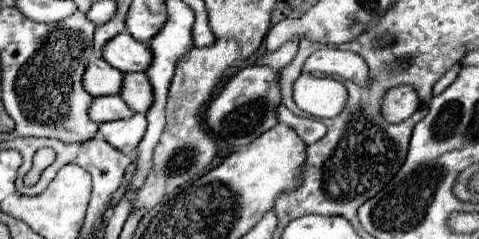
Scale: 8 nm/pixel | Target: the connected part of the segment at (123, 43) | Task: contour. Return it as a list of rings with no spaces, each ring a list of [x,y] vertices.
[[[120,33],[110,39],[102,55],[112,67],[120,69],[122,73],[144,71],[148,69],[148,63],[152,63],[152,53],[148,53],[148,45],[136,41],[128,33]]]

